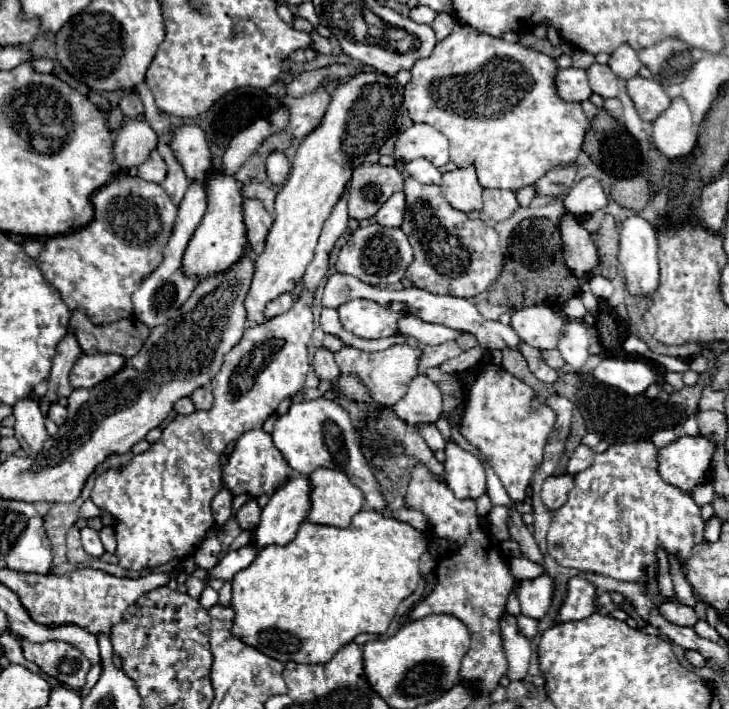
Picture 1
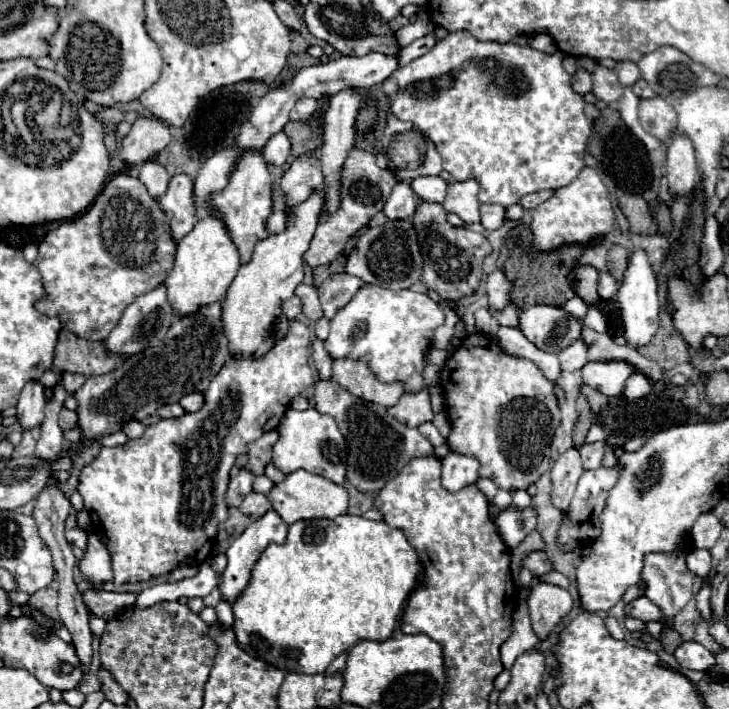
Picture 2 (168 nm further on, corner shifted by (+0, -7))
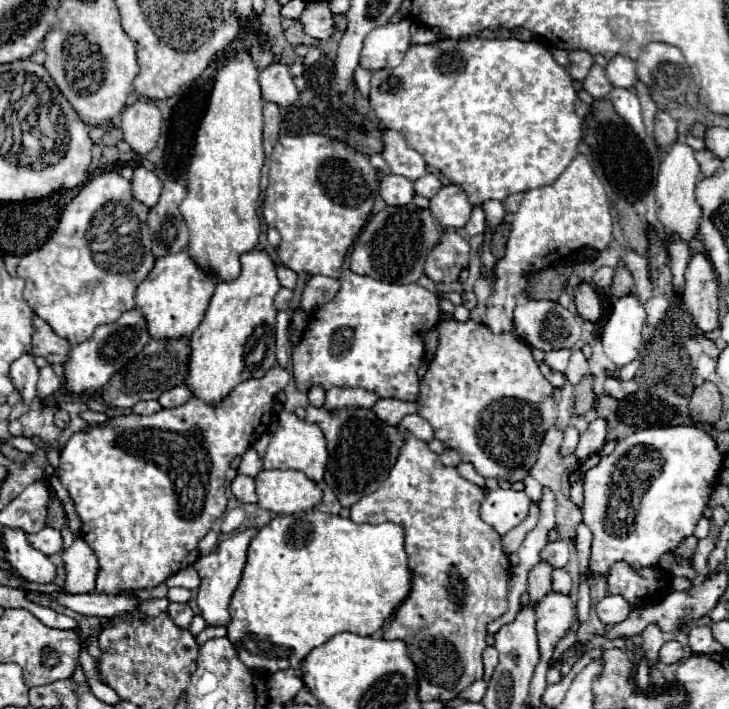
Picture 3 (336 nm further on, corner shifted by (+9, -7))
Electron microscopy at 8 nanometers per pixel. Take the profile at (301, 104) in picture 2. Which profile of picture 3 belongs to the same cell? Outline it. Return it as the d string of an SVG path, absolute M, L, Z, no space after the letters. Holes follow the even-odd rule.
M274 63L260 71L260 87L264 101L272 101L278 107L290 107L300 97L288 65L282 63Z

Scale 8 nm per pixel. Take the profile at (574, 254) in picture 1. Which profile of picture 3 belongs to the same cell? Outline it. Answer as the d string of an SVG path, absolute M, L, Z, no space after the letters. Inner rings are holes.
M578 283L574 287L574 299L576 299L576 307L578 307L578 315L582 319L588 319L588 321L596 321L602 313L602 307L600 307L600 299L594 291L594 287L590 283Z

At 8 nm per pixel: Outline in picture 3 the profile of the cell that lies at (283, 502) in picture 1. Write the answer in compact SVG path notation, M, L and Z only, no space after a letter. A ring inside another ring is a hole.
M248 527L236 535L232 535L230 539L222 541L210 555L204 555L200 557L194 567L200 575L200 587L198 587L198 609L200 609L200 615L206 619L208 625L228 625L230 621L230 613L228 613L228 605L230 605L230 599L242 579L242 569L244 569L244 563L246 563L246 553L248 553L248 545L252 541L252 537L258 533L256 527Z

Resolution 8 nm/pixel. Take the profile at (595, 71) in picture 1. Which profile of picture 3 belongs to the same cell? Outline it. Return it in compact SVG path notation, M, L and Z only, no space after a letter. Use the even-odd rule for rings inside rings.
M596 63L592 65L592 69L590 69L588 77L582 81L582 85L584 85L584 89L586 89L594 99L604 99L604 97L610 93L610 89L612 89L610 81L606 79L604 67L600 67L600 65L596 65Z

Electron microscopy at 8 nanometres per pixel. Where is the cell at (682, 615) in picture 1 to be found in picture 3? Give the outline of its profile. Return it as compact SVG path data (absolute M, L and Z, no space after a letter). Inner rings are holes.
M608 595L596 605L596 613L606 625L622 623L630 615L630 611L632 605L622 595Z

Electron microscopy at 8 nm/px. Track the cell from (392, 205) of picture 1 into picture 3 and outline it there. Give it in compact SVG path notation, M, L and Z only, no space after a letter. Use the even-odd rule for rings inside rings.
M386 175L380 181L380 197L386 201L386 205L408 205L414 199L412 181L402 175Z

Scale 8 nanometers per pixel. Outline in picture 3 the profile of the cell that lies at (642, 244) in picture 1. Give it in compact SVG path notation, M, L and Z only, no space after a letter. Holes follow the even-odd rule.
M636 291L616 299L612 315L602 329L604 353L616 363L626 365L640 355L642 327L646 323L646 311Z

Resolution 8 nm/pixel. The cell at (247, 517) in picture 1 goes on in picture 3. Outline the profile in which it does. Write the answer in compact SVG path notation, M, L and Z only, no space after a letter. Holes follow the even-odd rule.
M238 475L232 481L232 493L240 503L258 503L258 497L254 491L254 479L250 479L250 477Z

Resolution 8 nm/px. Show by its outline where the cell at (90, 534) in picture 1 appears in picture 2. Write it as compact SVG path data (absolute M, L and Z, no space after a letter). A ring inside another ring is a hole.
M75 527L71 531L65 531L65 539L69 543L73 543L75 547L79 547L79 549L85 549L85 545L87 545L87 533L81 531L79 527Z

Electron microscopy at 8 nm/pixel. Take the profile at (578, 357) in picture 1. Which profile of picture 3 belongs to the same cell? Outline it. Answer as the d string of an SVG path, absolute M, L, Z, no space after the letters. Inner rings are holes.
M558 349L558 351L548 351L546 353L546 365L554 371L564 373L568 367L568 359L572 355L572 349Z

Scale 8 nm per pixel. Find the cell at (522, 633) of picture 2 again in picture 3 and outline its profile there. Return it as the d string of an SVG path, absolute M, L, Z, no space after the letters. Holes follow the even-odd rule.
M486 647L484 651L484 681L488 681L498 665L498 651L496 647Z

